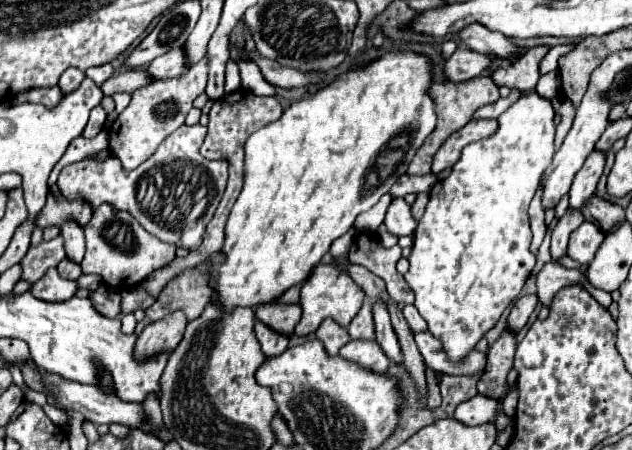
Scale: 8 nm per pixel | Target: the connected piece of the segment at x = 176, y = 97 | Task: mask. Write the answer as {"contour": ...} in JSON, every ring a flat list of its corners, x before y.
{"contour":[[202,59,194,67,190,67,190,71,186,71,186,75,182,77,154,81,150,83,150,87,144,87,132,93,130,105,118,115,118,119,112,123,108,131,110,135,108,151,122,161,124,169,136,169,156,151,156,147,174,129,184,125,184,119,188,111,192,109,192,101,206,89,206,79,208,79,206,59]]}

